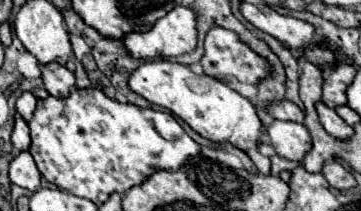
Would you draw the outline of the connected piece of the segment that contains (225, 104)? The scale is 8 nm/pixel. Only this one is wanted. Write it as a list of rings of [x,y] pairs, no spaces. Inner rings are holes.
[[[154,60],[144,62],[138,70],[130,74],[128,86],[144,96],[150,104],[162,106],[170,110],[174,116],[182,118],[194,132],[212,142],[230,142],[234,148],[246,152],[250,160],[256,164],[260,174],[270,174],[270,160],[260,152],[262,144],[262,122],[254,104],[232,90],[228,84],[208,76],[194,74],[186,64],[170,62],[170,60]]]

